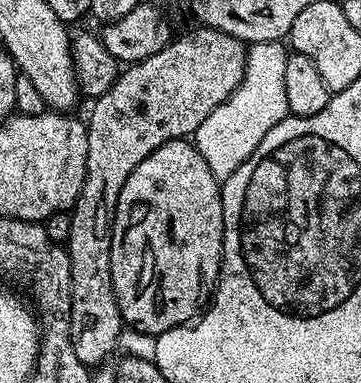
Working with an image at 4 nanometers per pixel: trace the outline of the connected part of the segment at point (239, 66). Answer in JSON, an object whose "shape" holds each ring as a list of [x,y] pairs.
{"shape":[[[196,27],[196,32],[188,36],[172,39],[157,54],[128,64],[119,77],[92,104],[91,117],[86,117],[87,137],[89,138],[89,158],[85,170],[85,182],[81,194],[71,209],[69,238],[65,245],[71,263],[71,341],[77,358],[88,366],[103,366],[108,363],[111,351],[119,348],[119,335],[125,331],[123,315],[113,294],[111,277],[111,227],[115,221],[117,198],[121,198],[121,186],[125,178],[157,150],[170,140],[190,137],[209,118],[209,114],[221,102],[225,102],[237,90],[247,69],[248,45],[216,28]]]}

